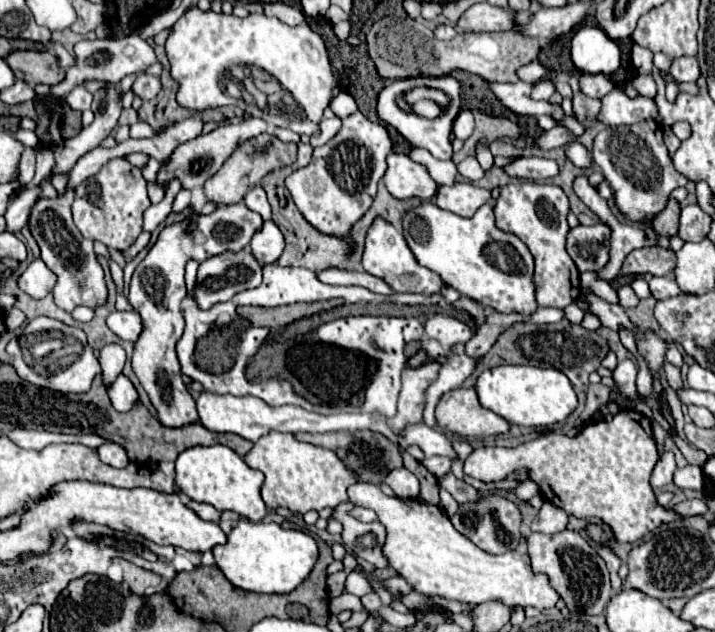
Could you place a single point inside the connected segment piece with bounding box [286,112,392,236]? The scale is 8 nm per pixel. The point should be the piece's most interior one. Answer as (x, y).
(337, 187)

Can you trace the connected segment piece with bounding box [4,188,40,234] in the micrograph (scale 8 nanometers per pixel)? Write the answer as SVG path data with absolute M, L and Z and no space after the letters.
M32 188L22 192L14 202L10 202L4 218L6 218L6 230L10 234L20 232L26 226L26 218L30 214L30 206L34 204L34 198L40 196L40 188Z

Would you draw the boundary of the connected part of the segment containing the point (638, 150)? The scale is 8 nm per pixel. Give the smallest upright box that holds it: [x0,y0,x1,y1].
[592,120,688,224]

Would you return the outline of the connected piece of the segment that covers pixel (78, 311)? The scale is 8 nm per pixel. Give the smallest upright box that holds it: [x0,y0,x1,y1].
[72,306,94,322]

